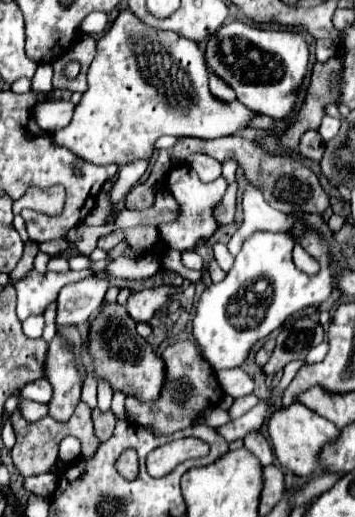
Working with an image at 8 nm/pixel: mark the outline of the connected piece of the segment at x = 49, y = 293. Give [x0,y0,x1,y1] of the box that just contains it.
[16,269,94,321]

